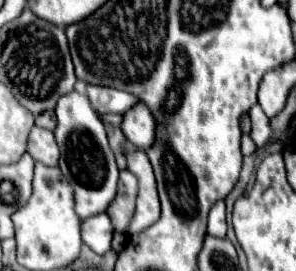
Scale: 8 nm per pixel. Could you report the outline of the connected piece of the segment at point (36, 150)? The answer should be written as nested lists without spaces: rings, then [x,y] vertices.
[[[39,126],[31,130],[27,152],[33,156],[33,160],[43,162],[47,166],[55,166],[59,160],[59,148],[57,148],[57,140],[53,132],[39,128]]]

